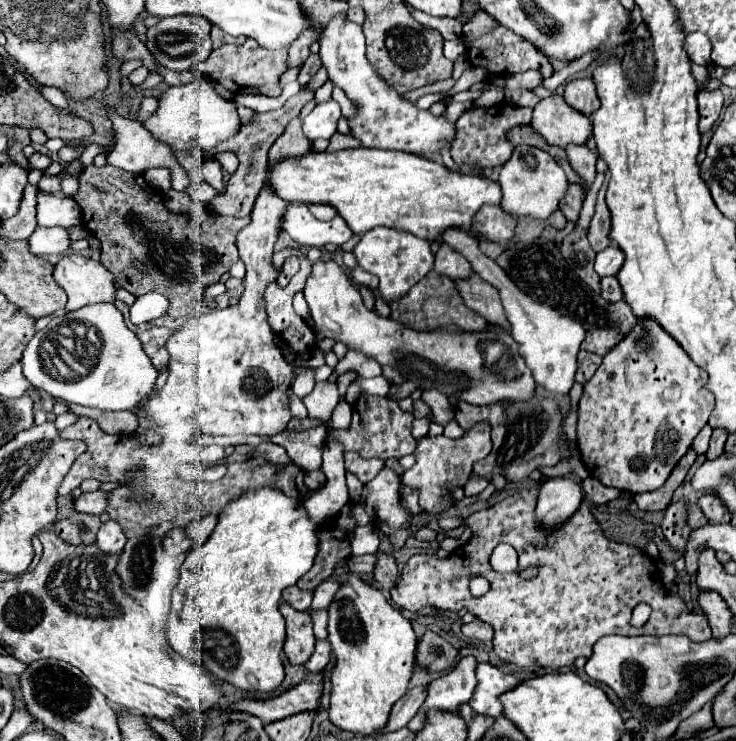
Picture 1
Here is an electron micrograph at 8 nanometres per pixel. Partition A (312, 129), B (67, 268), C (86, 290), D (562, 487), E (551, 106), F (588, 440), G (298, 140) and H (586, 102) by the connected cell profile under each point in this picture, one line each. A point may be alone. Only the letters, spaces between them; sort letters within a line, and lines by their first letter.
A
B C
D
E
F
G
H

